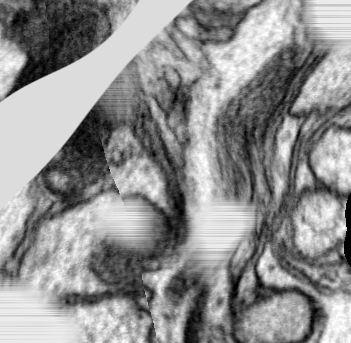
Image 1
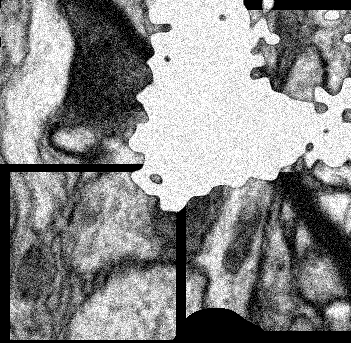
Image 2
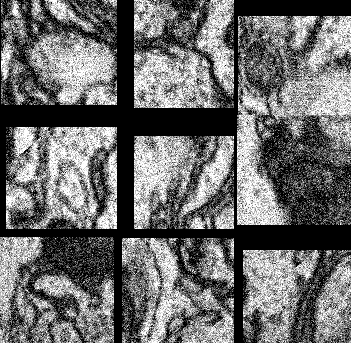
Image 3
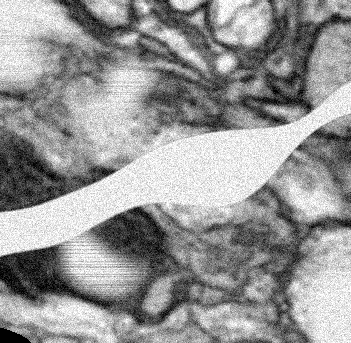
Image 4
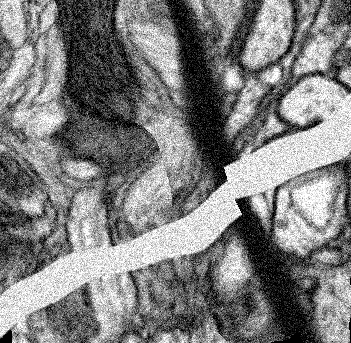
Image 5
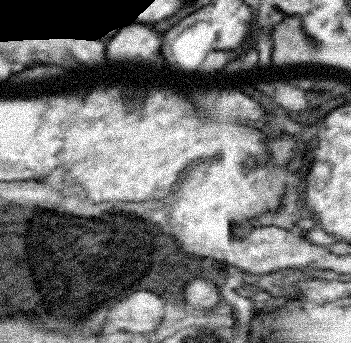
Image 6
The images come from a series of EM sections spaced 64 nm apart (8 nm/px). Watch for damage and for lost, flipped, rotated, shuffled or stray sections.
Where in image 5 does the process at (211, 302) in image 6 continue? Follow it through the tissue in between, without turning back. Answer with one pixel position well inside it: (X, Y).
(82, 170)

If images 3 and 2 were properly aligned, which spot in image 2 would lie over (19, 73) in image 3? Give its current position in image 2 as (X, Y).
(281, 295)

